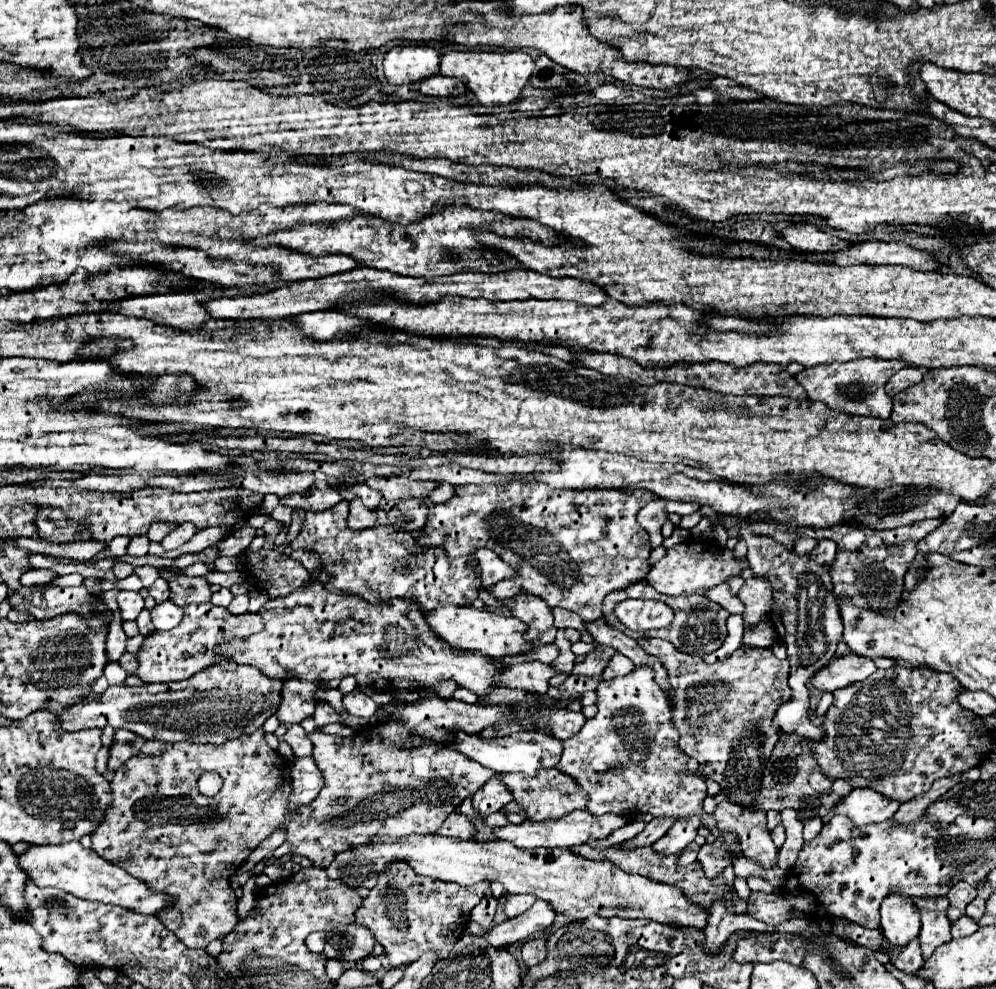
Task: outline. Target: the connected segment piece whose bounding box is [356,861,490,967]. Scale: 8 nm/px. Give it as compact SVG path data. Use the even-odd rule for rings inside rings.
M402 861L390 863L386 869L388 871L378 877L378 885L370 889L370 895L356 911L356 923L370 929L374 939L384 947L392 967L410 965L426 951L434 951L438 961L446 959L454 941L466 931L466 921L470 921L462 907L476 907L490 883L462 887L422 877Z

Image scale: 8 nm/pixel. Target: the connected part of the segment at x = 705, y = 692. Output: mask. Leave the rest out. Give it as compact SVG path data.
M638 639L638 645L658 657L668 671L668 685L674 691L670 697L672 721L680 733L682 751L698 761L704 775L720 783L722 797L752 807L764 763L780 739L772 717L792 697L788 661L776 659L770 649L744 645L728 659L708 665L698 655L680 653L664 639Z

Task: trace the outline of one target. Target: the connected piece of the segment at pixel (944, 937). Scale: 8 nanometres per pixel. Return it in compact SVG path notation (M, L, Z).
M934 897L934 899L916 899L916 909L922 917L922 929L920 929L920 949L922 957L928 957L934 953L938 945L944 945L952 939L950 935L950 919L946 917L948 899L946 897Z

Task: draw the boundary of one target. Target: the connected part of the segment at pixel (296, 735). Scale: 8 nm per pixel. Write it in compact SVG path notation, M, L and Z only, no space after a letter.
M292 725L286 731L284 741L292 747L296 757L310 757L312 755L312 741L308 739L308 735L304 733L304 729L300 725Z

